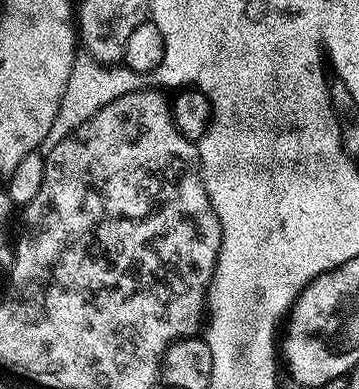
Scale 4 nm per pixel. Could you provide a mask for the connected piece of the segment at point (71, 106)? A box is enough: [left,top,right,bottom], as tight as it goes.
[40,50,197,155]

